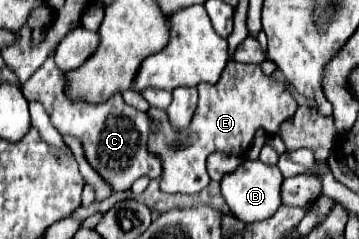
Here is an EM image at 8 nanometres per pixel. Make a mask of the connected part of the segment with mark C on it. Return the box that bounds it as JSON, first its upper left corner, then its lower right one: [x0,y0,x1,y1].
[23,49,161,191]

